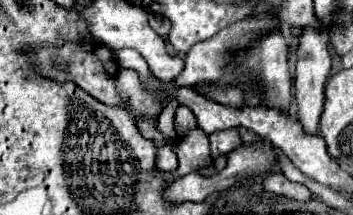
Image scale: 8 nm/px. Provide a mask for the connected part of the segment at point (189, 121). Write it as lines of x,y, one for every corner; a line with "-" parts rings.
180,107
176,111
176,131
186,135
190,129
196,129
196,117
188,107

